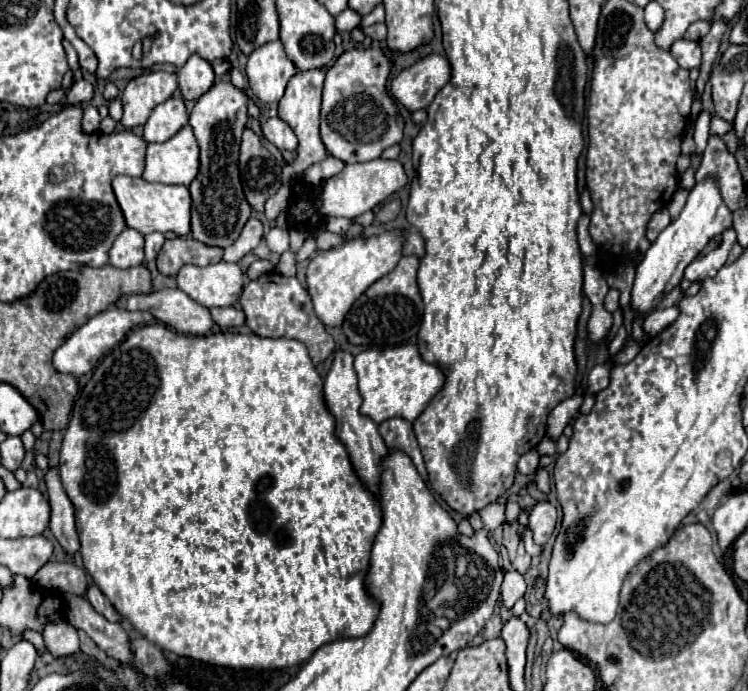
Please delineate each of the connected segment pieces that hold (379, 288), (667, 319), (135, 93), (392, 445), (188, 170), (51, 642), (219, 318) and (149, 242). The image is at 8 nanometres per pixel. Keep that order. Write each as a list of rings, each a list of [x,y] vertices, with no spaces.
[[[402,256],[398,266],[374,282],[348,310],[342,332],[354,346],[366,346],[366,348],[390,348],[390,346],[402,346],[402,344],[416,344],[418,328],[422,322],[422,298],[416,284],[416,272],[418,272],[420,260],[416,256]]]
[[[672,306],[672,308],[666,308],[666,310],[654,310],[650,312],[644,322],[642,322],[642,328],[648,336],[656,336],[658,332],[662,332],[666,326],[670,326],[674,320],[678,318],[678,308]]]
[[[164,70],[130,80],[126,90],[122,92],[124,104],[124,114],[120,120],[122,126],[130,130],[134,126],[146,124],[152,110],[164,100],[168,100],[176,88],[178,88],[176,74]]]
[[[390,418],[380,424],[380,434],[390,450],[398,448],[410,456],[416,470],[426,480],[426,468],[424,468],[424,460],[420,456],[420,448],[418,448],[414,430],[412,430],[412,422],[402,420],[402,418]]]
[[[186,124],[170,140],[162,144],[148,144],[142,178],[146,182],[188,186],[198,176],[198,168],[198,142],[190,124]]]
[[[54,616],[52,622],[44,628],[44,644],[54,658],[70,656],[80,648],[78,630],[68,620]]]
[[[210,308],[210,314],[214,318],[214,322],[220,328],[238,328],[244,324],[244,312],[236,310],[236,308]]]
[[[152,232],[152,234],[146,236],[146,262],[150,262],[150,260],[156,258],[156,254],[160,252],[160,248],[164,244],[164,240],[166,238],[164,238],[162,232]]]

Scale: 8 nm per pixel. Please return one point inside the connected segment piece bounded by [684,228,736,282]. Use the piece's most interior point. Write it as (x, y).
(702, 268)

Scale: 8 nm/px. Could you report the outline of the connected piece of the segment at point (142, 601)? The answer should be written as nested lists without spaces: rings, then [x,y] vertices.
[[[148,324],[148,326],[140,326],[134,328],[126,340],[122,344],[118,344],[110,356],[106,356],[98,368],[94,370],[90,382],[82,388],[72,416],[70,416],[70,424],[68,430],[64,434],[62,440],[62,448],[60,448],[60,480],[62,486],[70,498],[70,502],[76,508],[76,530],[80,536],[80,552],[84,558],[84,566],[90,574],[90,578],[94,580],[94,584],[102,590],[102,594],[112,602],[112,606],[152,644],[162,646],[162,650],[166,652],[174,652],[178,656],[184,658],[192,658],[192,660],[200,660],[206,662],[210,666],[222,666],[222,668],[238,668],[238,670],[282,670],[282,668],[290,668],[290,666],[298,666],[304,660],[308,660],[320,646],[334,642],[334,640],[344,640],[344,638],[362,638],[366,636],[372,626],[374,620],[380,612],[380,602],[368,594],[366,590],[366,572],[370,568],[370,552],[372,552],[372,544],[374,538],[382,526],[382,508],[376,500],[376,496],[366,488],[366,484],[358,478],[348,450],[346,446],[336,438],[336,418],[332,416],[332,412],[326,406],[324,400],[324,392],[322,392],[322,378],[320,374],[314,370],[308,350],[302,342],[298,340],[288,340],[288,338],[260,338],[256,334],[234,334],[234,332],[220,332],[220,334],[208,334],[208,336],[184,336],[184,334],[176,334],[174,330],[170,330],[164,324]]]

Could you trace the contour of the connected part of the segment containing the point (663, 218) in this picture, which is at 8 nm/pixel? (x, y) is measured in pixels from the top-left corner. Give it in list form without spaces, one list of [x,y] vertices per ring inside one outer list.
[[[662,208],[662,210],[654,212],[654,216],[652,216],[652,218],[650,218],[650,222],[648,222],[646,238],[648,238],[650,242],[654,242],[654,240],[656,240],[656,236],[658,236],[658,232],[662,232],[662,228],[666,228],[668,224],[670,224],[670,214],[668,214],[668,210],[666,210],[666,208]]]

